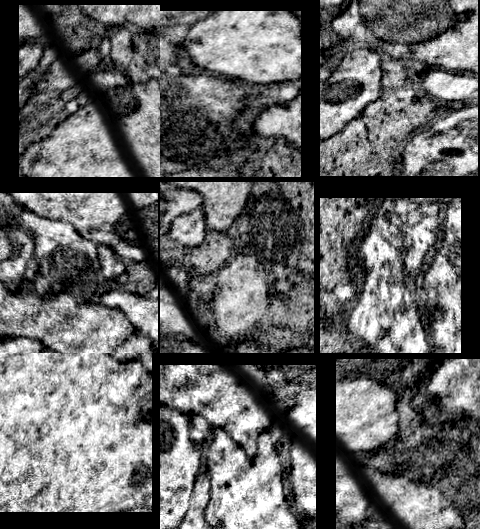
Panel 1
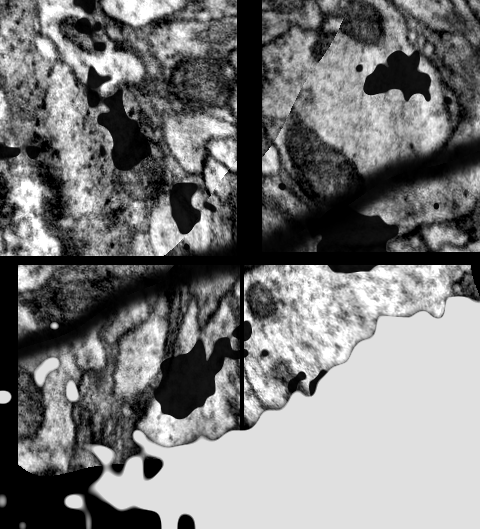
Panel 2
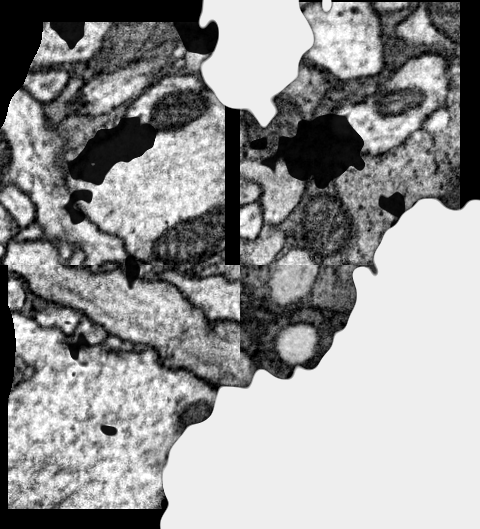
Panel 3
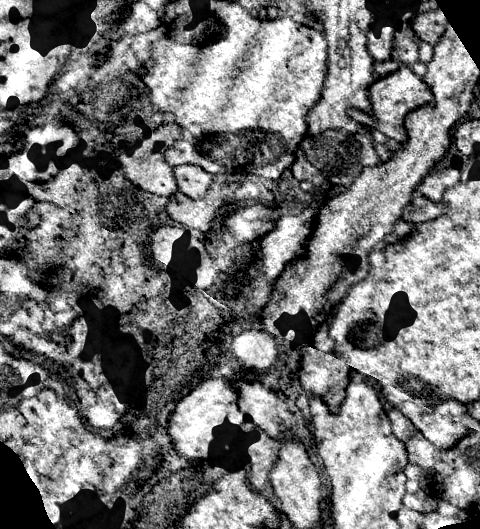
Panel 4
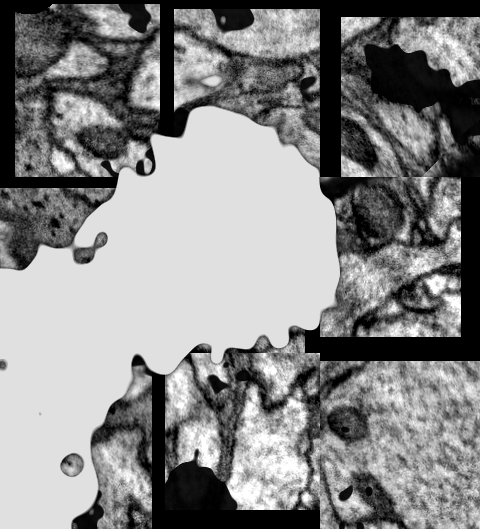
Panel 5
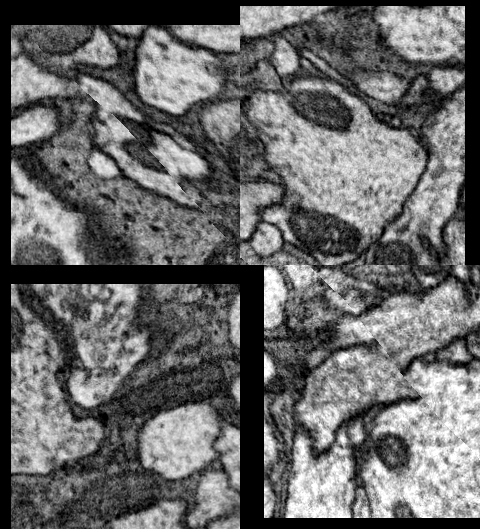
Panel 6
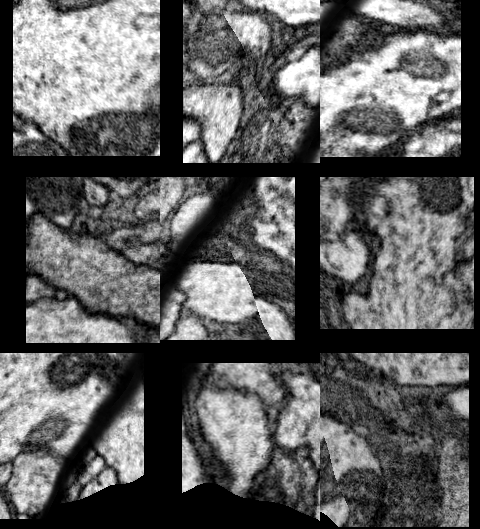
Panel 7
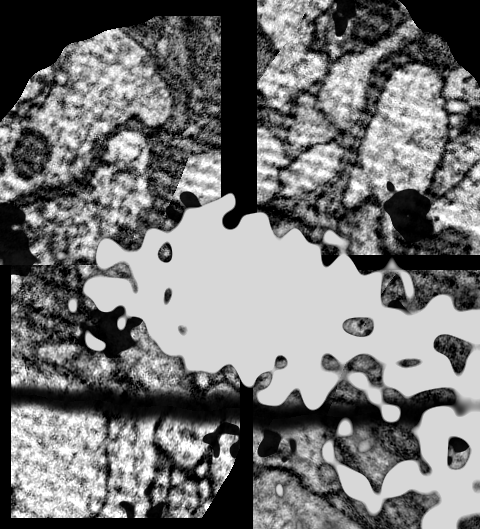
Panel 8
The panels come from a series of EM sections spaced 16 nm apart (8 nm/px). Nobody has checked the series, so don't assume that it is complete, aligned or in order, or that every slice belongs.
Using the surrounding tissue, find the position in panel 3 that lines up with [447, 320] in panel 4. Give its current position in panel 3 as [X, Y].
[115, 444]

